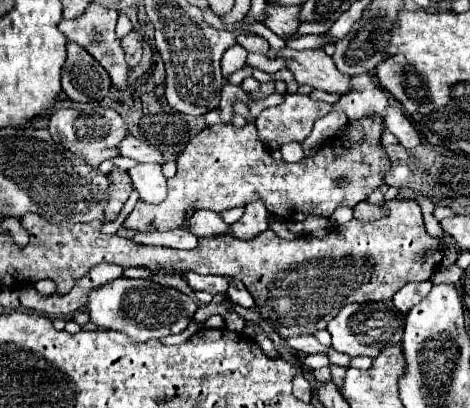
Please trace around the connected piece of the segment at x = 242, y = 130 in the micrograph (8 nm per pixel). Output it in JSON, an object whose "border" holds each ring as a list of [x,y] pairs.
{"border":[[[366,115],[358,123],[350,121],[350,125],[362,131],[360,141],[324,143],[312,157],[304,157],[298,163],[274,161],[264,145],[260,145],[254,123],[246,123],[244,127],[220,123],[208,127],[180,153],[178,173],[168,179],[168,197],[160,205],[138,201],[122,227],[132,231],[168,231],[184,223],[188,207],[224,211],[246,207],[252,201],[262,201],[272,217],[282,217],[284,221],[304,221],[308,215],[330,217],[336,207],[352,209],[384,185],[390,161],[380,143],[384,131],[380,115]]]}

